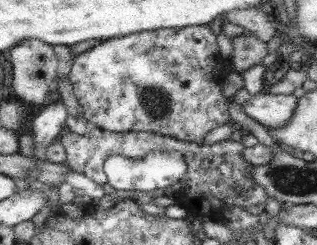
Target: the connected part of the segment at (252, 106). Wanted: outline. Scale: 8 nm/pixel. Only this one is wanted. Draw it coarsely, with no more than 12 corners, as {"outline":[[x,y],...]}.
{"outline":[[250,95],[241,112],[268,130],[282,127],[294,95]]}

